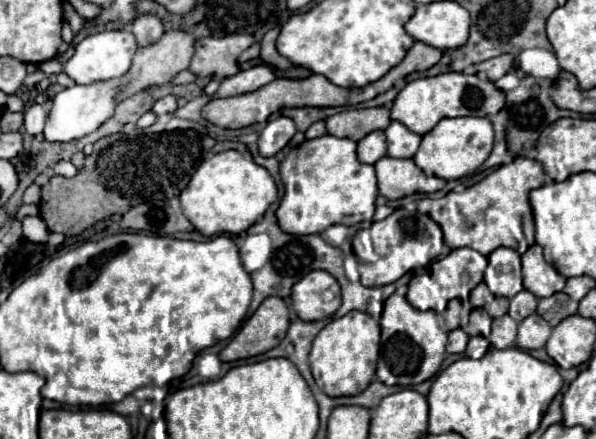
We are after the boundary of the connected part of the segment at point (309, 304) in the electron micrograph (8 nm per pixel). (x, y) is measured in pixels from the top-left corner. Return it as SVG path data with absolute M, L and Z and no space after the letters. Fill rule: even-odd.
M313 270L293 286L291 300L301 320L327 320L341 306L341 290L329 272Z

